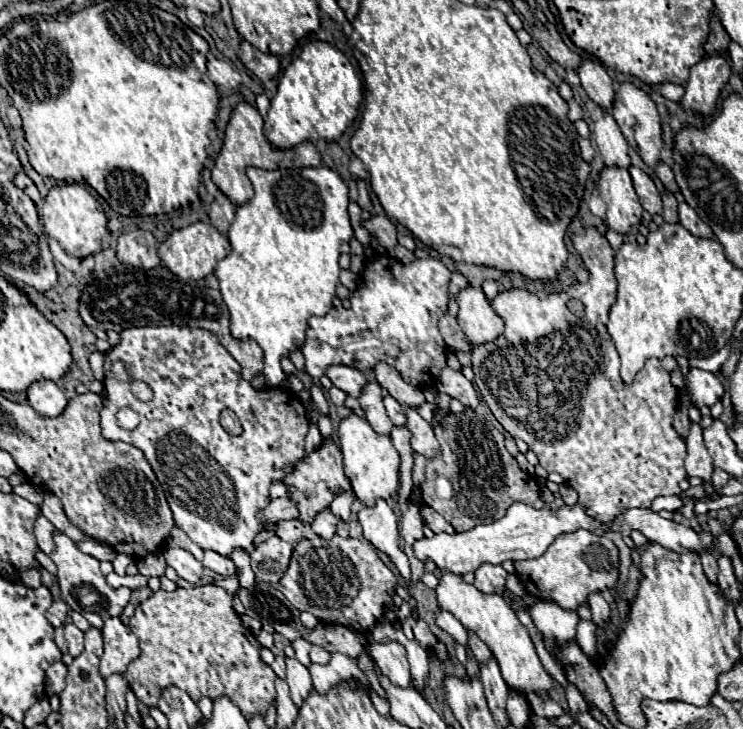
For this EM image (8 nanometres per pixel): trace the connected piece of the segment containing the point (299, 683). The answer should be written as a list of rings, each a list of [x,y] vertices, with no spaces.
[[[285,659],[287,663],[287,683],[291,693],[291,699],[295,701],[297,707],[303,705],[303,701],[307,699],[309,691],[313,689],[311,683],[311,675],[307,671],[307,667],[303,667],[297,659]]]

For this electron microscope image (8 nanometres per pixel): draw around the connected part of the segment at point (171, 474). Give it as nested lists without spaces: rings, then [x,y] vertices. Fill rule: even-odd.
[[[171,325],[171,327],[131,327],[131,329],[125,329],[125,331],[121,331],[121,341],[119,341],[119,345],[115,345],[109,353],[105,353],[105,381],[103,381],[103,385],[105,385],[105,393],[107,393],[107,403],[105,403],[105,409],[101,411],[101,431],[103,431],[103,435],[105,435],[107,439],[111,439],[111,441],[131,443],[131,445],[139,447],[139,449],[145,453],[149,465],[153,467],[157,479],[161,481],[161,487],[165,489],[165,497],[167,497],[167,503],[169,503],[169,507],[171,507],[171,511],[173,511],[173,517],[175,517],[177,527],[181,527],[201,549],[211,549],[211,551],[217,551],[217,553],[221,553],[221,555],[231,555],[231,551],[233,551],[235,547],[241,547],[241,549],[247,549],[247,551],[253,547],[253,537],[257,535],[259,529],[265,527],[265,525],[261,525],[261,523],[257,521],[255,515],[257,515],[257,511],[259,511],[261,507],[265,507],[265,505],[269,503],[269,485],[271,485],[273,481],[281,481],[281,479],[285,477],[285,473],[289,471],[289,465],[305,457],[305,435],[307,435],[307,429],[309,429],[309,413],[307,413],[303,401],[299,399],[299,395],[297,395],[295,391],[291,391],[289,387],[279,387],[279,393],[269,393],[269,391],[253,389],[253,385],[251,385],[249,381],[245,381],[245,379],[239,375],[239,369],[241,369],[241,367],[237,365],[237,361],[227,353],[227,349],[217,341],[217,337],[215,337],[213,333],[203,331],[203,329],[177,327],[177,325]],[[115,359],[121,359],[121,361],[129,367],[129,371],[131,371],[131,375],[133,375],[135,379],[143,379],[143,381],[153,389],[153,393],[155,393],[155,399],[153,399],[153,401],[141,403],[139,399],[133,397],[133,393],[131,393],[131,389],[129,389],[129,383],[121,383],[121,381],[117,381],[117,379],[113,377],[113,373],[111,373],[111,363],[113,363]],[[121,407],[133,407],[137,413],[141,413],[141,417],[143,417],[141,427],[137,427],[135,431],[125,431],[125,429],[121,429],[121,427],[115,423],[115,413],[117,413],[117,409],[121,409]],[[225,407],[229,407],[229,409],[233,409],[233,411],[237,413],[237,417],[239,417],[239,421],[241,421],[241,425],[243,425],[243,435],[231,437],[231,435],[221,427],[221,423],[219,423],[219,413],[221,413],[221,409],[225,409]]]

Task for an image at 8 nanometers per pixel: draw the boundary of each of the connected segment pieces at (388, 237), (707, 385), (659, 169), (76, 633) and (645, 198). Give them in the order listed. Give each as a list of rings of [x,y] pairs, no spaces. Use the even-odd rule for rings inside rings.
[[[375,215],[375,217],[371,217],[369,221],[365,221],[363,225],[377,237],[379,245],[381,245],[387,253],[393,253],[393,249],[395,249],[395,245],[397,245],[397,227],[395,227],[395,223],[393,223],[389,217],[385,217],[385,215]]]
[[[695,367],[689,369],[687,389],[689,389],[691,399],[693,399],[693,403],[697,407],[715,405],[725,393],[725,387],[721,383],[721,375],[719,373],[701,371],[701,369],[695,369]]]
[[[660,163],[654,170],[656,176],[660,179],[663,185],[672,193],[679,192],[679,187],[675,181],[672,169],[665,163]]]
[[[69,623],[65,627],[65,639],[67,639],[67,645],[69,645],[69,653],[73,657],[77,657],[83,651],[83,631],[77,629],[73,623]]]
[[[629,167],[629,173],[631,173],[633,185],[635,185],[635,191],[639,195],[643,209],[649,211],[651,215],[661,215],[663,203],[661,203],[661,197],[659,197],[659,191],[657,191],[653,179],[639,167]]]

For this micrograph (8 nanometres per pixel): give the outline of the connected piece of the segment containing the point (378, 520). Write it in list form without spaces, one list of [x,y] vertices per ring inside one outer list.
[[[377,499],[375,507],[363,507],[359,511],[359,523],[363,527],[363,537],[379,551],[387,553],[402,578],[409,581],[411,569],[406,554],[399,549],[397,517],[391,511],[391,507],[383,499]]]

